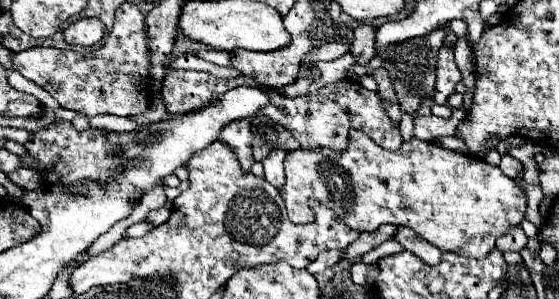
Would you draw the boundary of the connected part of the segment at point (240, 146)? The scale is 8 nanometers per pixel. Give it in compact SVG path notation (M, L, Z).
M252 119L234 121L234 123L226 125L226 127L220 131L220 137L218 137L218 139L222 139L224 143L228 143L228 145L234 149L234 153L238 155L244 171L248 171L250 165L254 163L252 149L250 149L250 143L252 143L250 121L252 121Z

